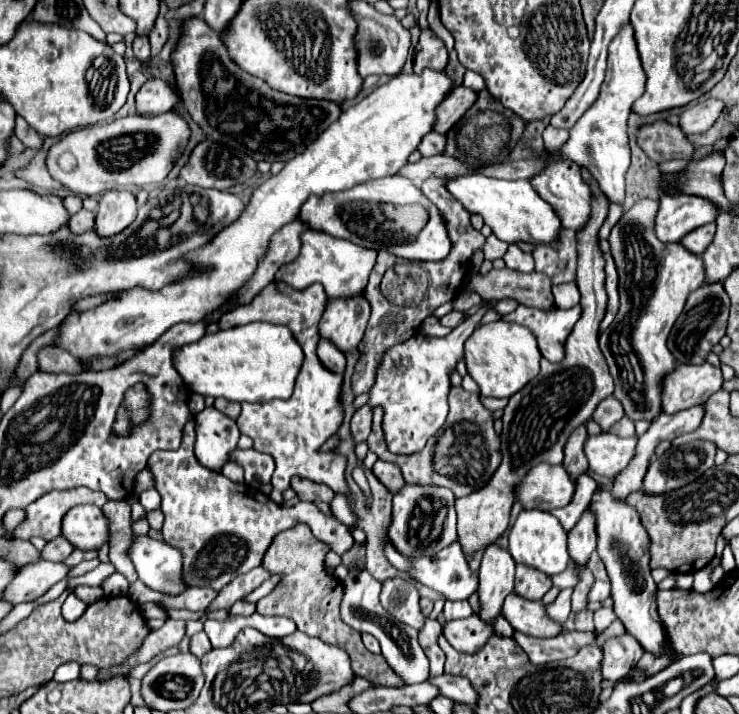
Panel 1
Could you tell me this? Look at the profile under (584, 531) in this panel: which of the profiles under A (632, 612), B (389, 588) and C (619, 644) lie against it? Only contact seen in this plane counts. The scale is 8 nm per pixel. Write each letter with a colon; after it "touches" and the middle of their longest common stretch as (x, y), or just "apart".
A: touches (595, 528)
B: apart
C: apart

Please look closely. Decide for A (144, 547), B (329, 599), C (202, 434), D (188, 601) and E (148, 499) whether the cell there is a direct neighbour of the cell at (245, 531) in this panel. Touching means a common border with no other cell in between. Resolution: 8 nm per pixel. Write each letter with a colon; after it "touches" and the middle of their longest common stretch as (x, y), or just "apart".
A: touches (182, 560)
B: touches (292, 527)
C: touches (195, 454)
D: touches (204, 586)
E: touches (159, 495)

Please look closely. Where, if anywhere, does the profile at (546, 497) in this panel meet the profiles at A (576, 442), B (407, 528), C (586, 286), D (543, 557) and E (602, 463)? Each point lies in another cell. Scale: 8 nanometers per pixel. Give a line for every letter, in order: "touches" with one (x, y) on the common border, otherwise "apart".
A: touches (567, 471)
B: apart
C: touches (530, 471)
D: touches (537, 509)
E: apart

